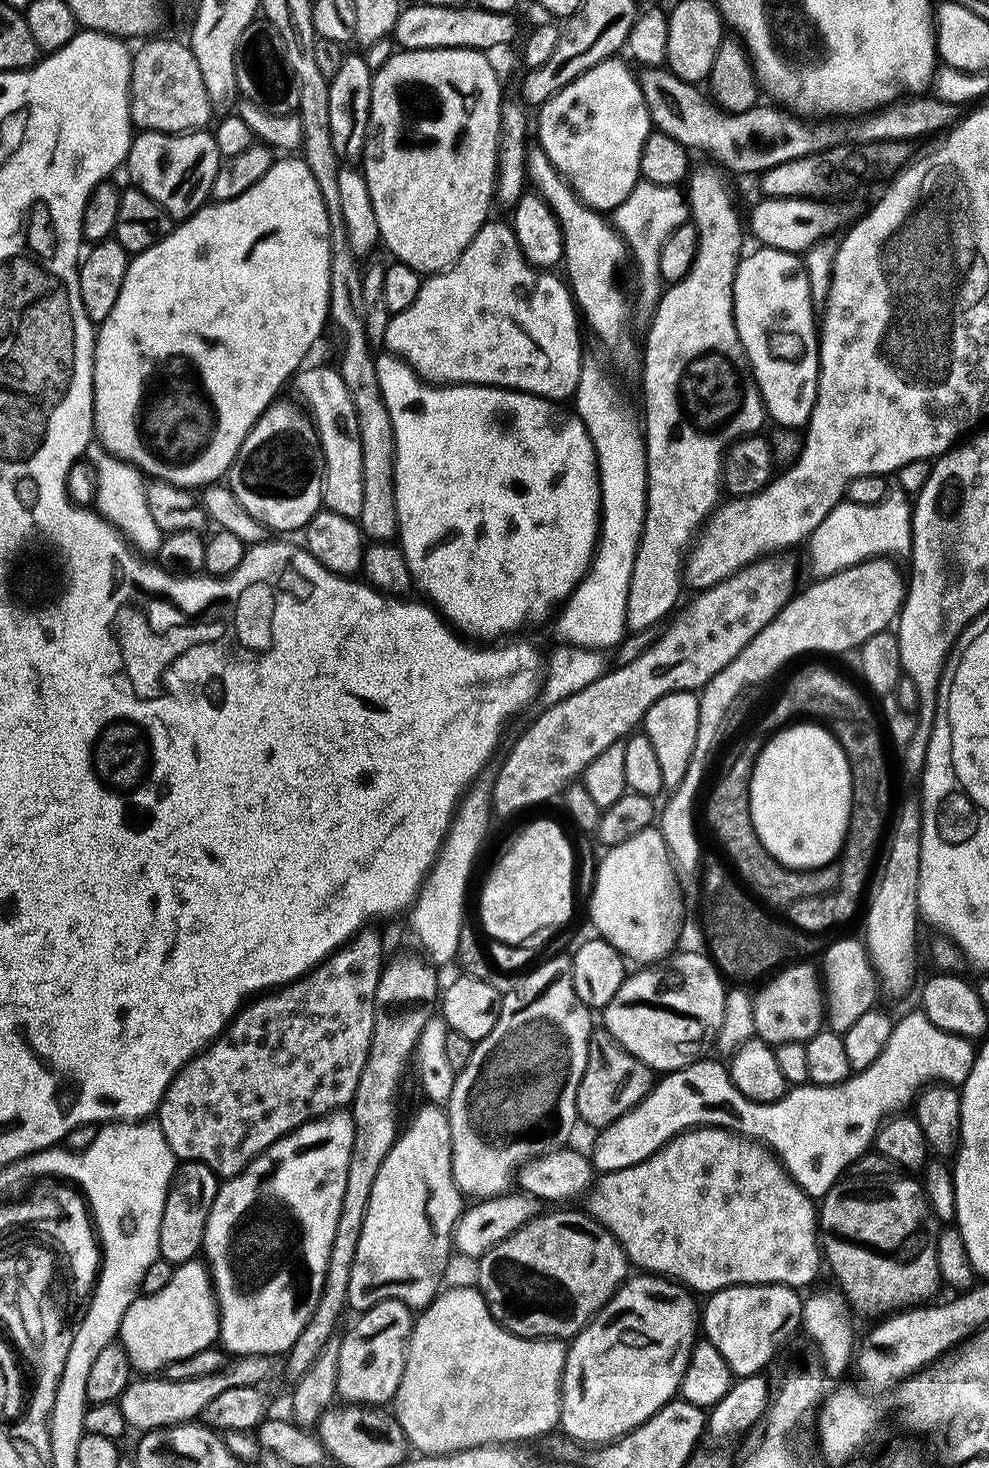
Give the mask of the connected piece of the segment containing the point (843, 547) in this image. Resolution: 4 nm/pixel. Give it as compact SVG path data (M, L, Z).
M899 490L889 491L882 502L874 506L862 506L851 502L841 502L822 518L822 526L814 530L806 541L808 548L808 564L812 567L813 577L823 578L832 576L835 572L846 570L855 564L861 564L864 560L877 558L907 557L912 550L912 504L909 497Z

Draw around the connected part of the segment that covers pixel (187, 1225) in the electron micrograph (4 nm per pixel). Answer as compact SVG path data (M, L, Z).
M185 1160L172 1174L166 1202L162 1210L162 1226L158 1234L160 1259L172 1264L185 1264L201 1255L204 1246L206 1218L210 1218L210 1206L214 1206L218 1177L210 1166L197 1160Z

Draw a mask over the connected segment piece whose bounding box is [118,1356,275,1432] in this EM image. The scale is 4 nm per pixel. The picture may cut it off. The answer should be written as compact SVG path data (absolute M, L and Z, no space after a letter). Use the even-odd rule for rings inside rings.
M242 1356L234 1364L225 1365L221 1371L203 1378L166 1380L163 1378L138 1378L128 1385L119 1398L120 1409L129 1427L140 1432L155 1428L187 1423L201 1417L206 1406L218 1398L223 1390L238 1385L257 1387L271 1374L275 1361L268 1356Z

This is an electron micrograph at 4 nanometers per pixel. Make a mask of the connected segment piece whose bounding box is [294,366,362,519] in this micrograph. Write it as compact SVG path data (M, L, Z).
M335 367L307 368L296 373L294 385L296 384L297 390L304 395L303 403L310 413L312 423L316 426L317 439L320 441L324 469L322 502L327 511L357 519L362 502L362 458L359 424L352 396L346 390L345 383L342 382L339 371Z

